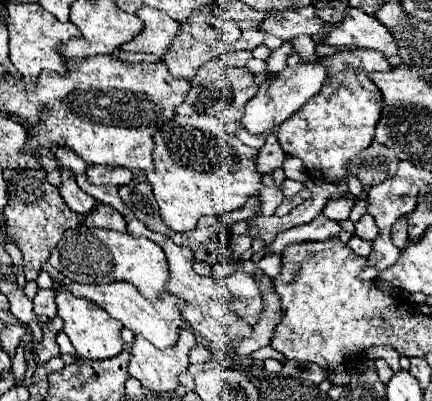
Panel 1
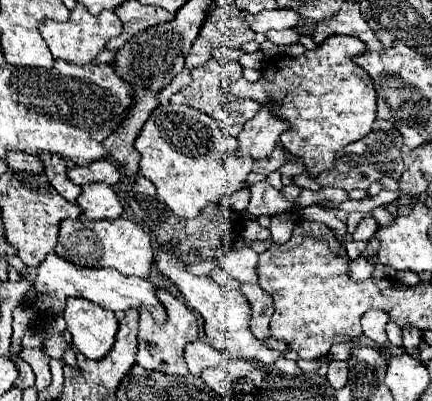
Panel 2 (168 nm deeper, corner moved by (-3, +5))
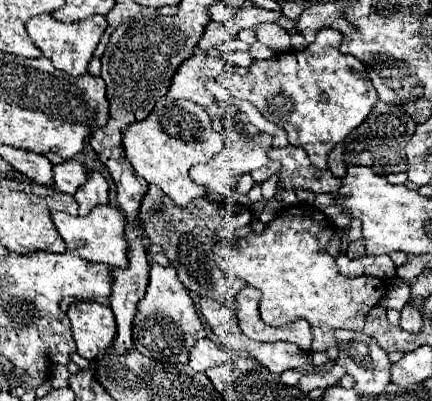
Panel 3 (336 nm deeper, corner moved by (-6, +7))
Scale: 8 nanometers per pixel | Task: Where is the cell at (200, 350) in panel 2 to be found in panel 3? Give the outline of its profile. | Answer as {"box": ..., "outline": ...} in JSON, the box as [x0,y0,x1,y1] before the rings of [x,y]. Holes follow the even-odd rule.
{"box":[188,337,228,373],"outline":[[[204,337],[204,339],[198,339],[196,345],[190,349],[190,361],[188,361],[188,365],[194,371],[204,373],[210,367],[222,365],[226,359],[228,359],[226,349],[222,349],[220,345],[216,345],[212,339]]]}

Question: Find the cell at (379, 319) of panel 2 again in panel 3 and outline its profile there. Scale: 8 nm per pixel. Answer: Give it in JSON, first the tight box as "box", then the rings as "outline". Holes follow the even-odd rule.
{"box":[380,279,410,311],"outline":[[[394,279],[390,283],[390,289],[388,293],[382,297],[380,301],[380,307],[382,309],[396,309],[396,311],[402,311],[402,307],[406,305],[410,297],[410,289],[408,289],[408,283],[404,283],[402,279]]]}

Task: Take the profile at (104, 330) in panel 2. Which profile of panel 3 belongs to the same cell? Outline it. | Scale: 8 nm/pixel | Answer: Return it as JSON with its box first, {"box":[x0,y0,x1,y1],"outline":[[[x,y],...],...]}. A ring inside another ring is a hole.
{"box":[68,301,116,361],"outline":[[[76,301],[68,309],[68,319],[72,325],[76,349],[84,359],[92,361],[112,347],[112,341],[116,337],[116,321],[114,321],[114,313],[108,305],[100,305],[98,301]]]}

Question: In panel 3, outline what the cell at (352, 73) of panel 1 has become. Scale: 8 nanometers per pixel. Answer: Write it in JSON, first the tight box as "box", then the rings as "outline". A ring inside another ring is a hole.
{"box":[224,29,378,169],"outline":[[[322,29],[316,37],[314,43],[310,43],[304,51],[286,51],[286,53],[276,53],[272,59],[266,61],[254,61],[248,69],[246,75],[230,75],[224,79],[224,87],[238,99],[246,99],[252,105],[258,107],[258,111],[278,127],[282,127],[288,133],[288,141],[294,147],[302,147],[312,165],[318,169],[328,169],[326,161],[330,151],[352,131],[356,129],[364,117],[370,115],[372,107],[378,101],[376,89],[368,79],[366,67],[362,61],[358,61],[352,55],[340,53],[340,43],[342,43],[342,33],[336,29]]]}

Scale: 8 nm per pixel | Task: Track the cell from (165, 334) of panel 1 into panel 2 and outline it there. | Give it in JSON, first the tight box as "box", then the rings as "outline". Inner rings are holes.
{"box":[21,253,165,323],"outline":[[[49,253],[43,263],[39,267],[27,267],[27,271],[21,273],[23,279],[33,283],[33,289],[27,297],[23,297],[23,301],[29,301],[31,307],[39,313],[39,315],[59,315],[65,309],[65,301],[69,297],[83,297],[89,299],[109,311],[127,311],[131,307],[147,307],[153,315],[153,319],[157,323],[165,321],[165,309],[159,303],[157,295],[155,295],[155,287],[149,279],[141,279],[141,277],[125,277],[115,269],[87,269],[87,267],[77,267],[69,261],[65,261],[63,257]]]}

